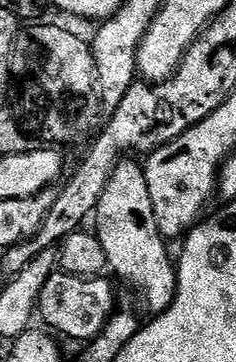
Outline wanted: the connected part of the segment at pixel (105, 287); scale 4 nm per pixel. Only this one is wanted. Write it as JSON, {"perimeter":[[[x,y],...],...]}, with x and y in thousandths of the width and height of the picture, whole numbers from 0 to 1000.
{"perimeter":[[[246,743],[203,765],[203,776],[186,776],[186,798],[169,798],[153,870],[165,884],[182,881],[199,892],[191,901],[216,917],[250,928],[284,925],[297,936],[377,942],[407,934],[466,884],[487,845],[479,837],[483,804],[449,765],[309,760]]]}

